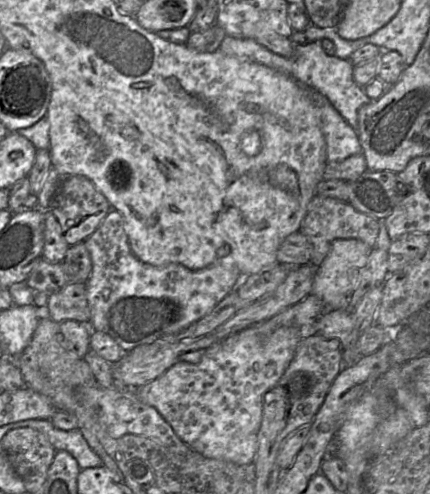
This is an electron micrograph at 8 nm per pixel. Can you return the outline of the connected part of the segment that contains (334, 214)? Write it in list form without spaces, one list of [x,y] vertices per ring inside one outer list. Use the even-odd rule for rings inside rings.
[[[316,195],[308,205],[300,231],[312,244],[311,264],[318,268],[326,258],[333,241],[337,239],[357,239],[368,247],[376,246],[379,220],[356,210],[349,202]]]

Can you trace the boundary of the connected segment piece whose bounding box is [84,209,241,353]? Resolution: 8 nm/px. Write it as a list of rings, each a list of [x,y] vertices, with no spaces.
[[[112,209],[84,244],[92,260],[92,272],[86,283],[91,312],[89,327],[110,335],[124,352],[152,344],[168,335],[179,333],[205,317],[235,289],[241,274],[235,265],[213,264],[201,270],[190,270],[181,264],[156,267],[140,261],[131,251],[122,214]]]

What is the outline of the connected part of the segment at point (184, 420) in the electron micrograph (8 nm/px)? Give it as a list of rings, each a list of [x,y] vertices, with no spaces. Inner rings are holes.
[[[250,326],[215,344],[198,363],[177,363],[159,378],[136,389],[136,392],[143,403],[153,406],[161,414],[175,434],[191,449],[207,458],[229,461],[251,471],[257,450],[264,395],[277,384],[303,337],[302,330],[296,327],[285,326],[272,333],[262,333],[258,327]]]

